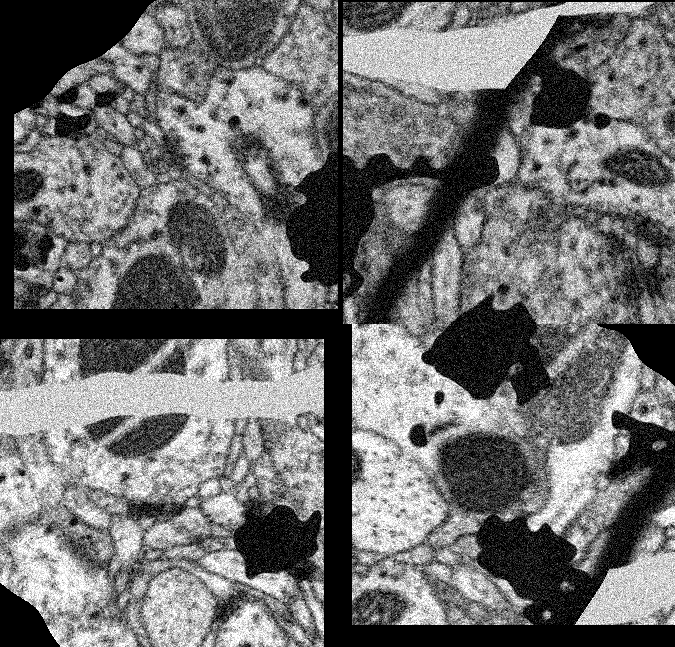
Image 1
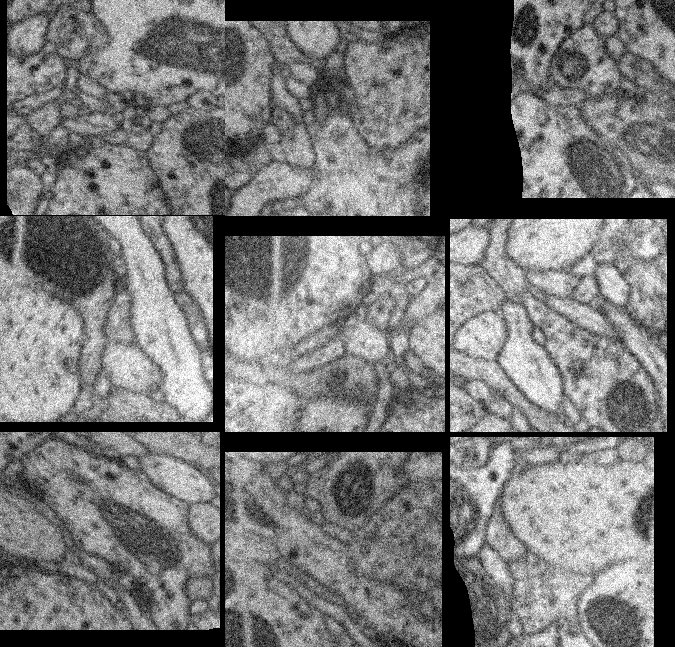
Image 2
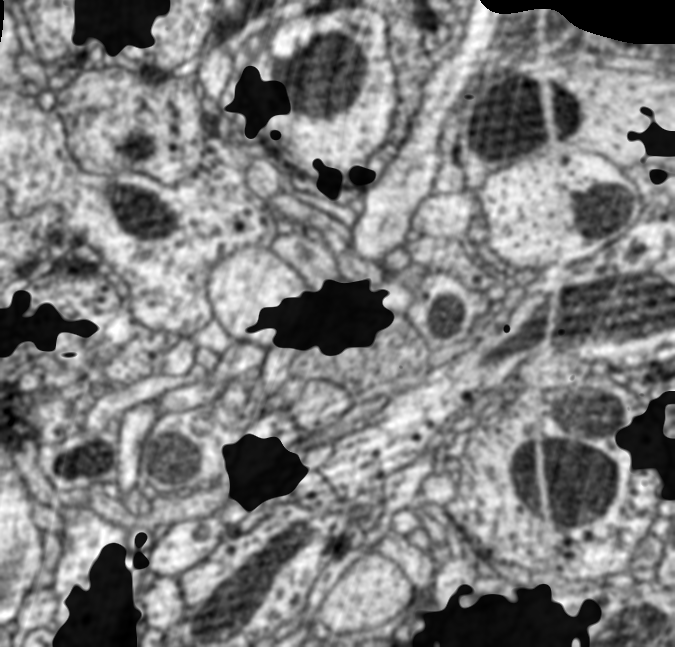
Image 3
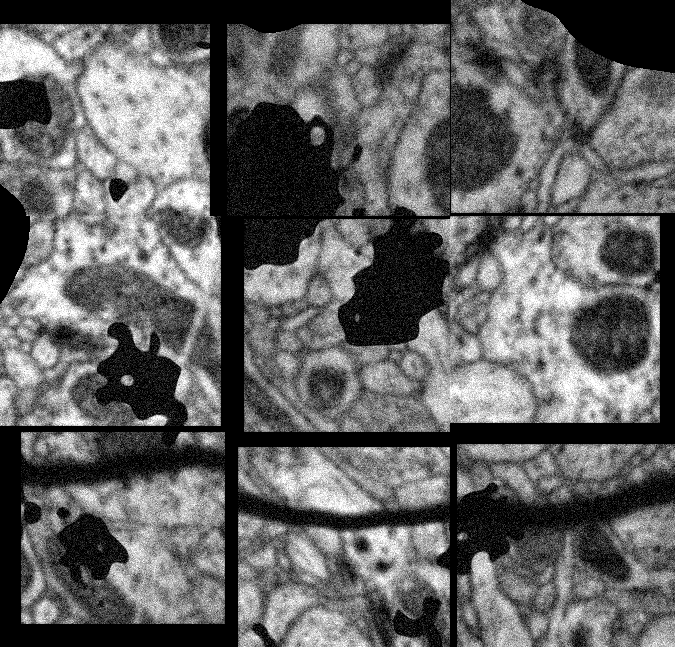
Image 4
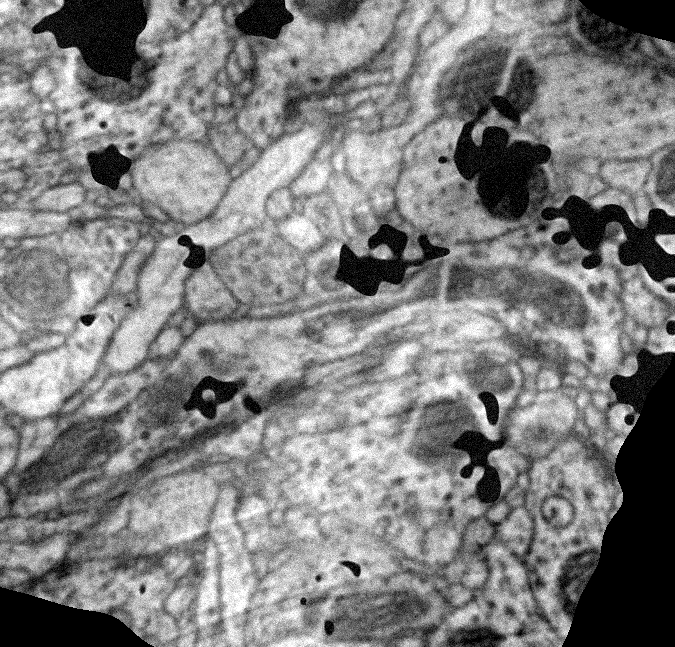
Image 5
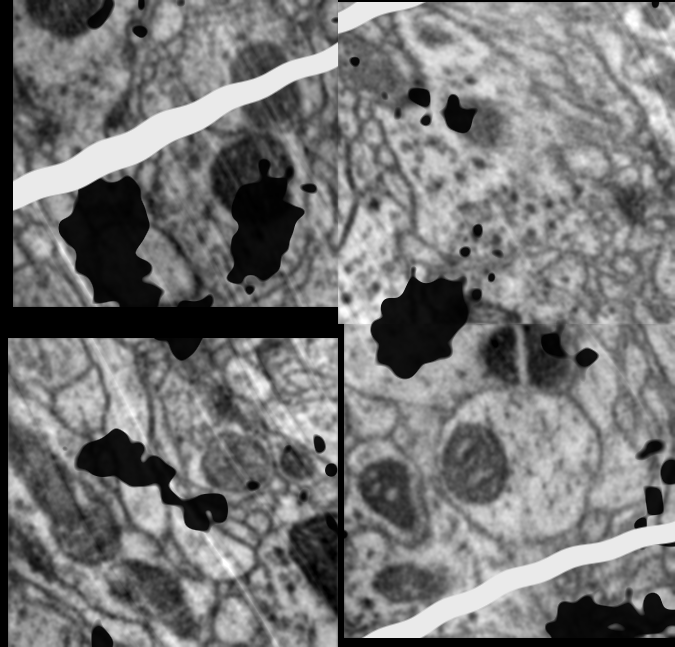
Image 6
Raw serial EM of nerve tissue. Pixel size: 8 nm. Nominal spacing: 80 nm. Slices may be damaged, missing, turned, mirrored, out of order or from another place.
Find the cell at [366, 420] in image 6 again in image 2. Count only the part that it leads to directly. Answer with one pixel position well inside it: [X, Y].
[498, 536]

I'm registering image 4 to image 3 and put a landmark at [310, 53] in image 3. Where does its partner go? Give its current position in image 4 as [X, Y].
[486, 117]

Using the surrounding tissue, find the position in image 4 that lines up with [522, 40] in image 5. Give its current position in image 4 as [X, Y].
[253, 91]

